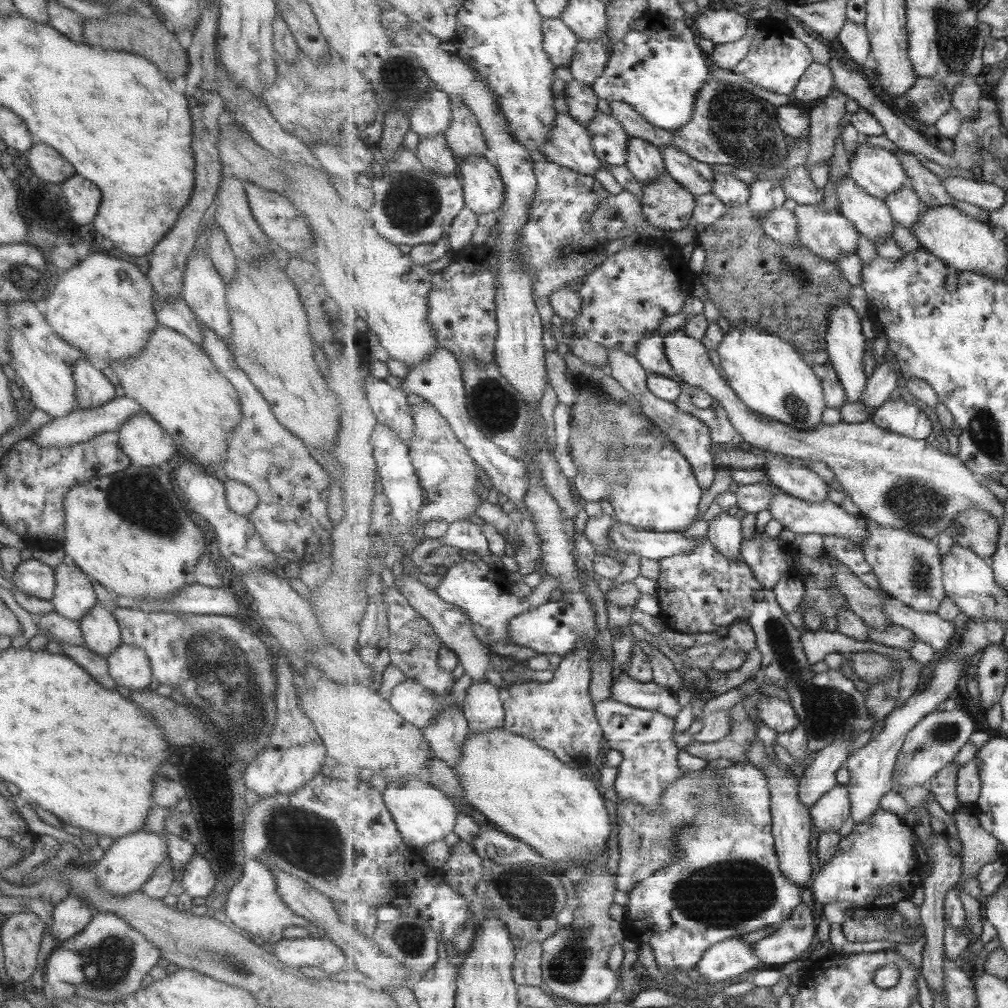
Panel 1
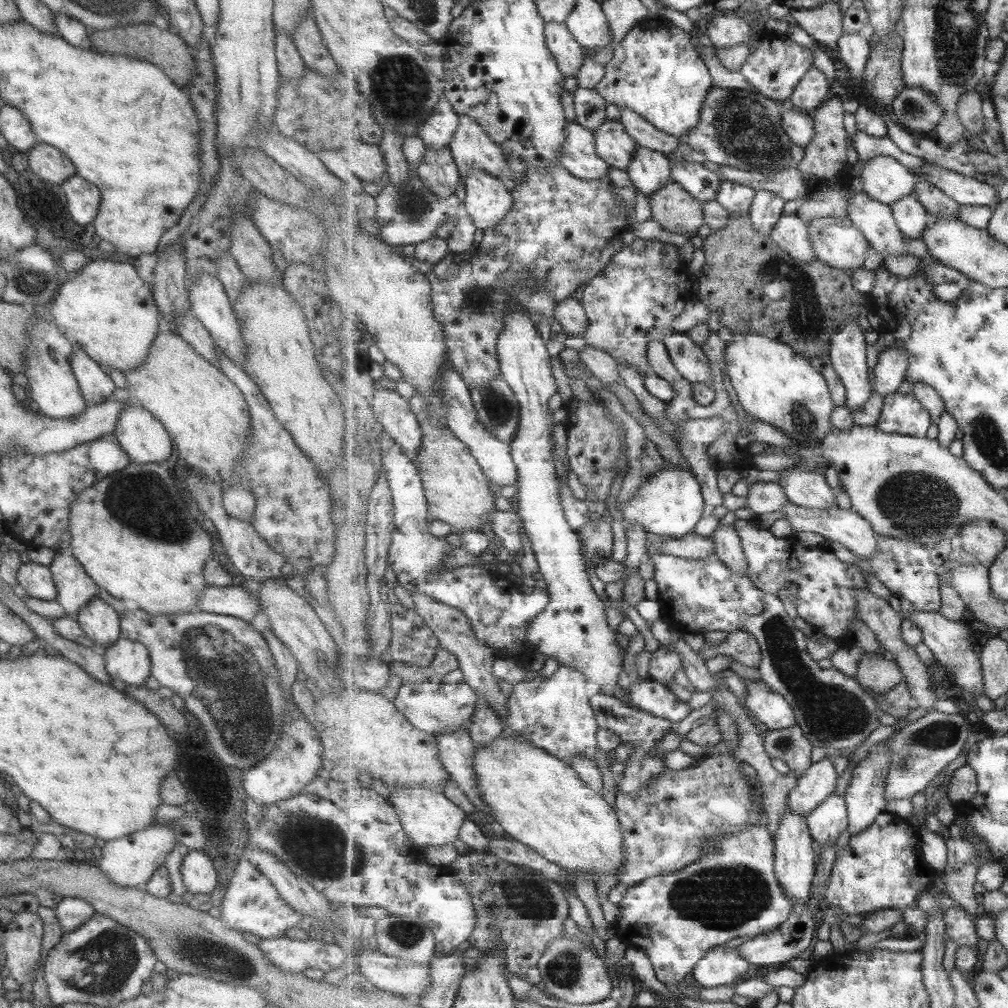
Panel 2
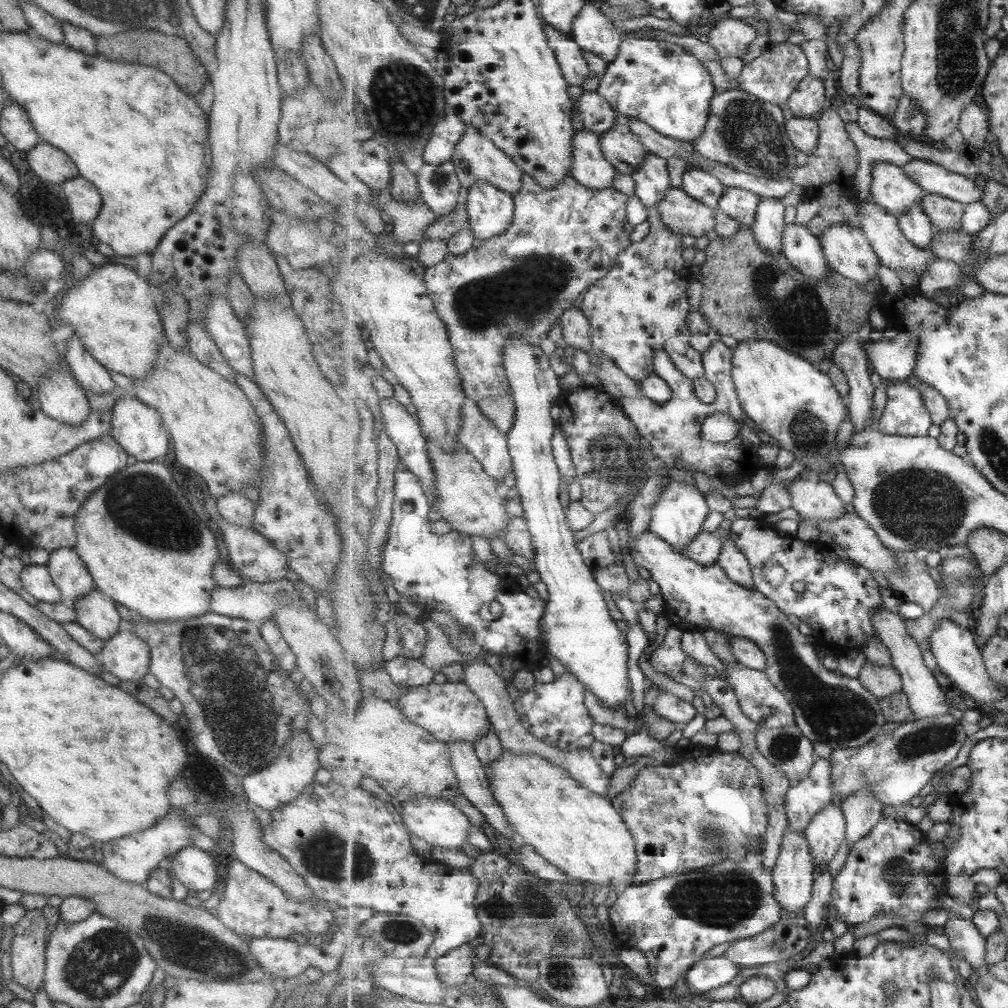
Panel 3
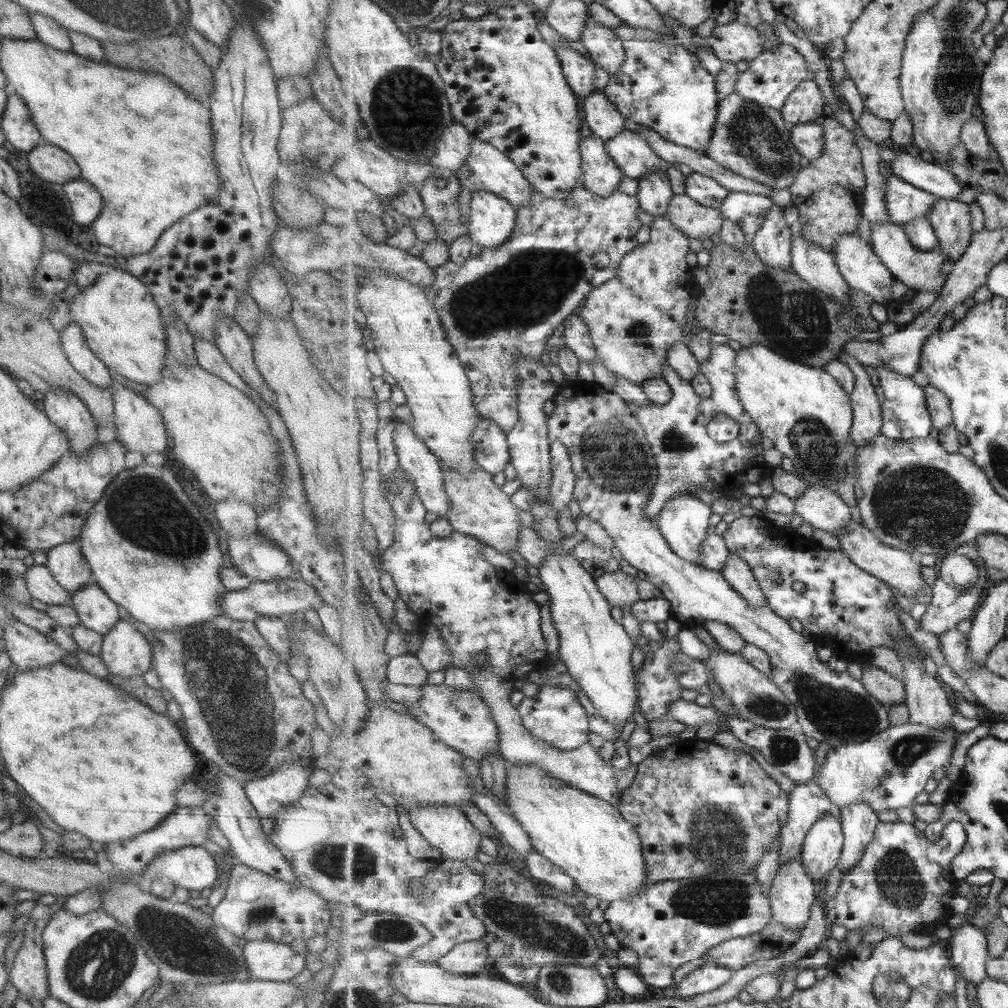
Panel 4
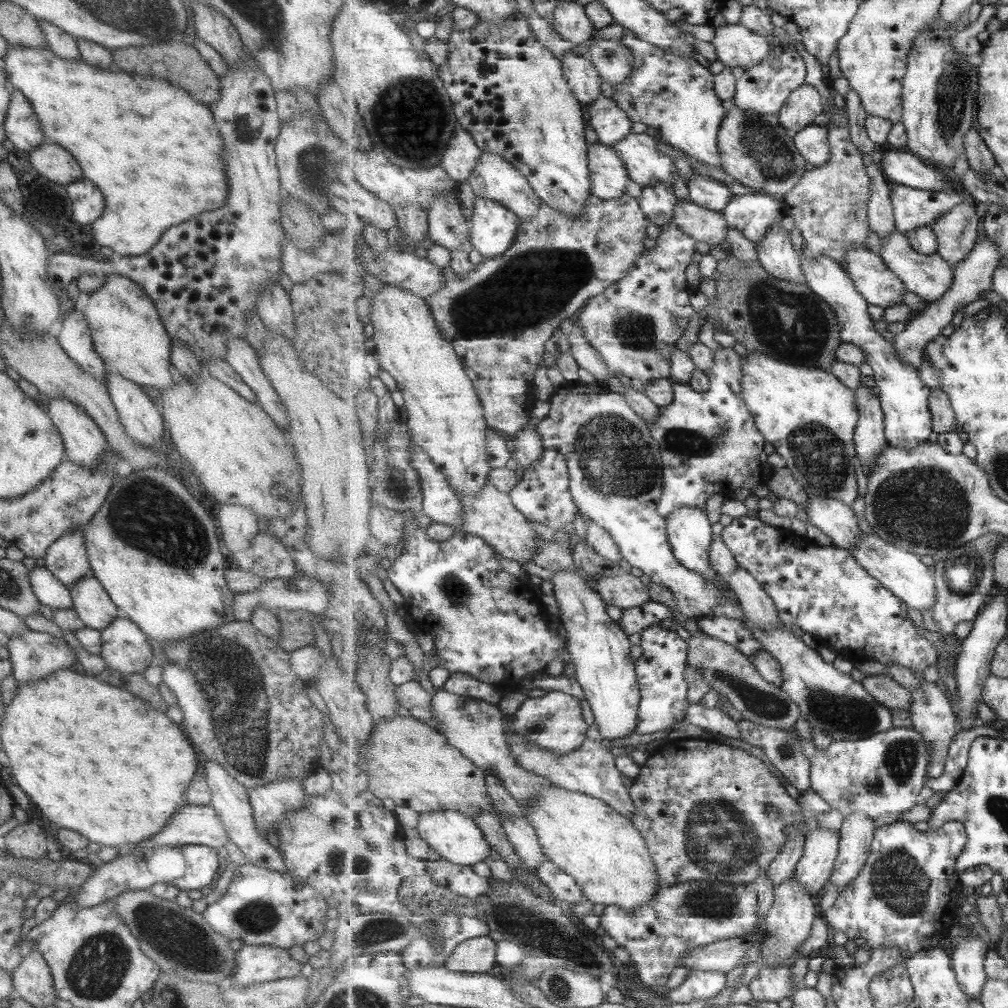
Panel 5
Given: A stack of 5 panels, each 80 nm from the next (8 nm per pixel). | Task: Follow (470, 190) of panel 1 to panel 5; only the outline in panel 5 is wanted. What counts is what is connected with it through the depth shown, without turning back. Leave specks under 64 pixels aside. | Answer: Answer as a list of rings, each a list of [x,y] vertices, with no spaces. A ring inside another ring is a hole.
[[[481,196],[470,221],[472,243],[485,259],[503,256],[514,245],[521,223],[513,211]]]

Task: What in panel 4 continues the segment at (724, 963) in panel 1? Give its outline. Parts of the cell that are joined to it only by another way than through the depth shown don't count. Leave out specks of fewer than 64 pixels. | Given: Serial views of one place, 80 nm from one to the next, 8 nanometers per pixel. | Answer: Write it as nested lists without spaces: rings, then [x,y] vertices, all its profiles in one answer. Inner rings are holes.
[[[705,963],[691,971],[676,986],[675,997],[689,999],[698,994],[707,994],[720,989],[732,977],[733,970],[716,963]]]

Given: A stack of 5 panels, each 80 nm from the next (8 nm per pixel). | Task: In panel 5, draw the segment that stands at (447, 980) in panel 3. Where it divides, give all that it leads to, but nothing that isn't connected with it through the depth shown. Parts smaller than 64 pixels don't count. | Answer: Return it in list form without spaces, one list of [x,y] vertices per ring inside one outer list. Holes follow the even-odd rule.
[[[496,935],[465,940],[445,967],[453,972],[487,973],[497,964]]]

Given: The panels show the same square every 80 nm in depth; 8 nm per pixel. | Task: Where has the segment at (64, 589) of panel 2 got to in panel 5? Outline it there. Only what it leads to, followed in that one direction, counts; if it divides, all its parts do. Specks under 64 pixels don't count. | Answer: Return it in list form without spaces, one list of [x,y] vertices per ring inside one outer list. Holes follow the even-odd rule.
[[[77,528],[57,538],[57,541],[47,548],[43,557],[43,567],[66,587],[77,579],[92,574],[83,544],[83,528],[81,529]]]

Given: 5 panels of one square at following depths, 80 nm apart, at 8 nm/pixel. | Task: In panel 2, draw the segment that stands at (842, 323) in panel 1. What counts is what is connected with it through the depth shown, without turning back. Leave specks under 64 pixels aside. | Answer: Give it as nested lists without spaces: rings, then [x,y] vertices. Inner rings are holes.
[[[850,320],[832,336],[830,357],[848,390],[849,410],[862,410],[873,394],[873,373],[867,366],[867,340],[857,322]]]

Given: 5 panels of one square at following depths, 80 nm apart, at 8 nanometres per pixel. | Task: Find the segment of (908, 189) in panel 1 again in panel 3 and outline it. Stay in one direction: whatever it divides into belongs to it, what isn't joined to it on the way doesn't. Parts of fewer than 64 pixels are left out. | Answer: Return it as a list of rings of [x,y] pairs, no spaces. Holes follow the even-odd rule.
[[[914,205],[908,214],[902,214],[898,219],[905,236],[913,244],[923,249],[932,246],[937,229],[922,205]]]

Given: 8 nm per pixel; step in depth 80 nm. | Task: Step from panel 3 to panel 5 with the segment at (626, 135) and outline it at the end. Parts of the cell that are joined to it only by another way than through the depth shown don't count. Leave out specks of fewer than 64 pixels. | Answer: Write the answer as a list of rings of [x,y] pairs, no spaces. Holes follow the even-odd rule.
[[[655,132],[631,133],[613,148],[621,155],[630,178],[642,188],[655,186],[658,182],[685,180],[688,184],[702,172],[693,169],[689,178],[682,177],[673,158],[660,151]]]

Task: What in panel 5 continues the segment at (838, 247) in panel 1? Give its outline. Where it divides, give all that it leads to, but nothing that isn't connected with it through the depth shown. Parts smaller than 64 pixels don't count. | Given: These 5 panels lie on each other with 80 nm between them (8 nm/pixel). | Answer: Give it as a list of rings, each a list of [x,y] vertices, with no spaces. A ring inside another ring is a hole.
[[[852,246],[846,259],[848,268],[845,270],[870,304],[891,308],[905,302],[905,283],[887,266],[881,255]]]

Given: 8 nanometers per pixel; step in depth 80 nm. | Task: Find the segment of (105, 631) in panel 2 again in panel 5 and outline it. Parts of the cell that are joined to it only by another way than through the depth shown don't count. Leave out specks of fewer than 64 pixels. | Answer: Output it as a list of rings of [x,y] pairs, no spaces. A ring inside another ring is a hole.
[[[92,574],[77,579],[68,589],[72,598],[72,609],[86,627],[101,632],[117,617],[117,607]]]

